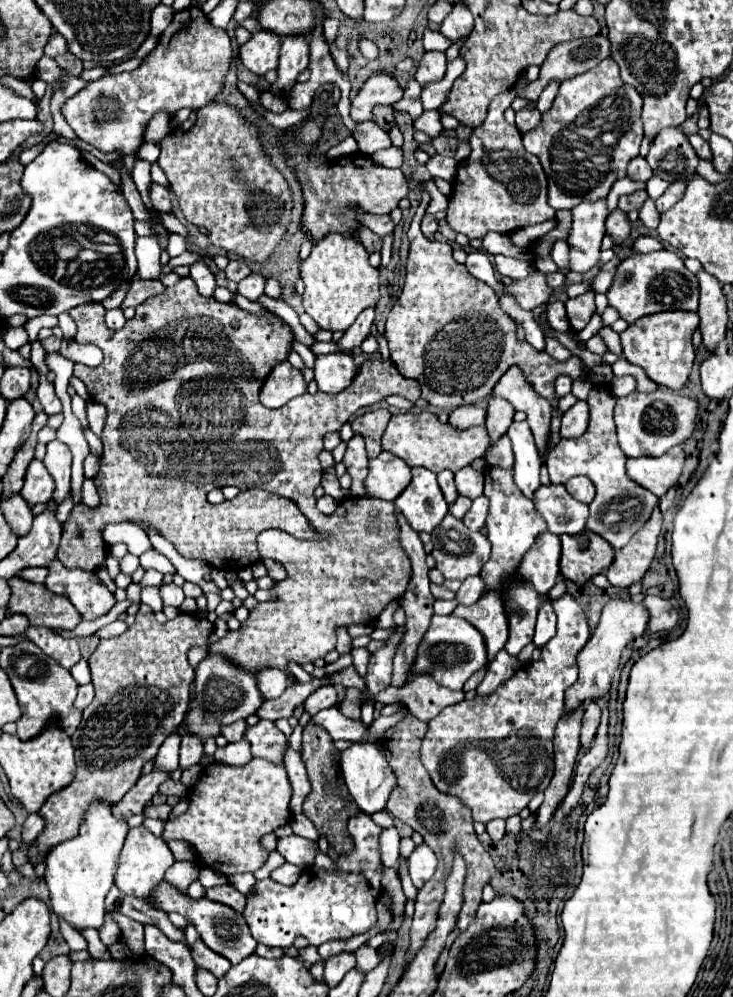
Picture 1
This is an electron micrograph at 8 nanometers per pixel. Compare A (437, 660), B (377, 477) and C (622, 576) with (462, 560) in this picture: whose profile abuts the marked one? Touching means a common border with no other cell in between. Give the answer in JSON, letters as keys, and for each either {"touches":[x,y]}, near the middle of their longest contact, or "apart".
{"A":"apart","B":"apart","C":"apart"}

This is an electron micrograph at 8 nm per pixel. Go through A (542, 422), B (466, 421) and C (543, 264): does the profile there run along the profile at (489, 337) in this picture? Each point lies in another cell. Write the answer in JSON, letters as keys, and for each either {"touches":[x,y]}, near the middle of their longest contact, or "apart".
{"A":{"touches":[525,376]},"B":{"touches":[461,406]},"C":"apart"}

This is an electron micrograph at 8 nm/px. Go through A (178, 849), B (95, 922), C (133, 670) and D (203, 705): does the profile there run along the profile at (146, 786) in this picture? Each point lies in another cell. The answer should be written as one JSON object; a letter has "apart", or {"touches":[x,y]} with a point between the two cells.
{"A":"apart","B":{"touches":[115,815]},"C":{"touches":[127,791]},"D":"apart"}

